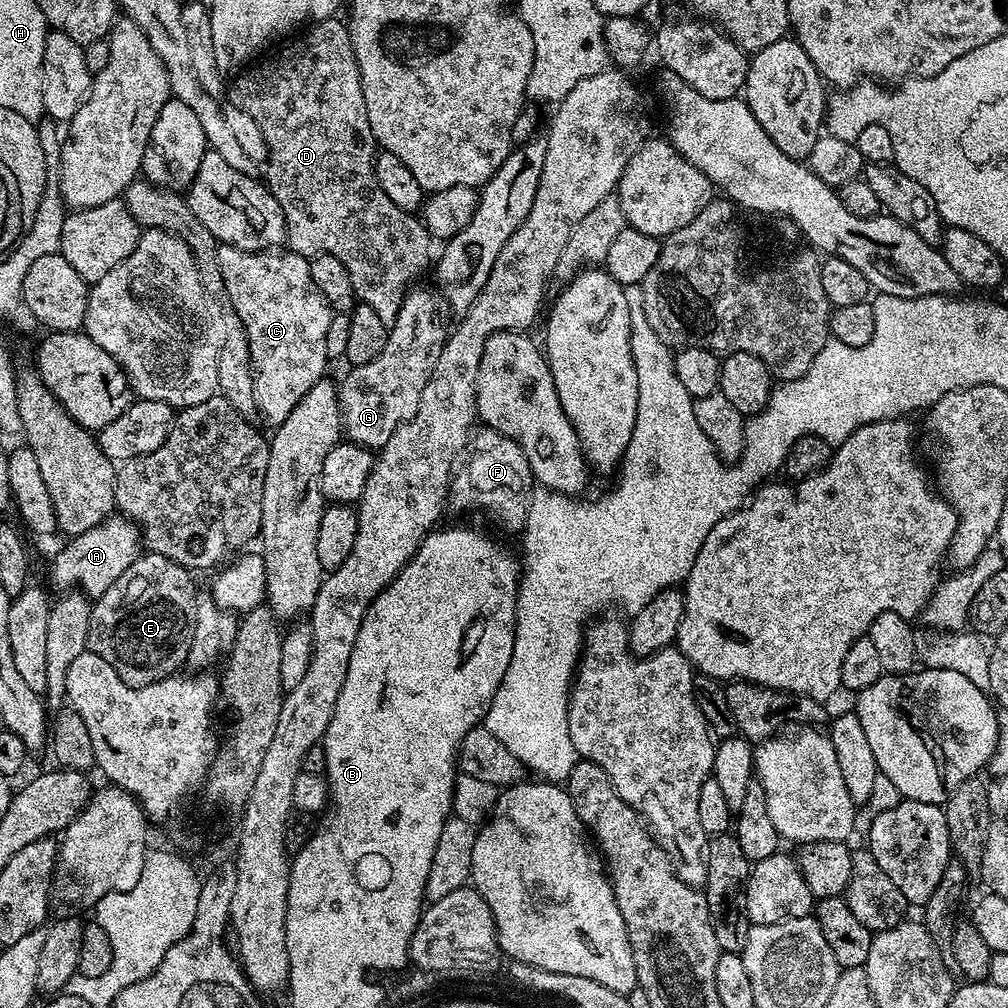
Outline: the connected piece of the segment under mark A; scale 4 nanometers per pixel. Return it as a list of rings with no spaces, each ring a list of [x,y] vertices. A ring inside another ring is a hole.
[[[123,514],[109,516],[107,520],[94,526],[94,530],[86,530],[86,534],[73,536],[67,543],[68,545],[52,560],[52,580],[60,590],[79,590],[93,602],[102,594],[106,594],[106,590],[110,590],[110,586],[118,582],[118,578],[122,578],[122,574],[130,570],[132,563],[142,554],[140,530]]]

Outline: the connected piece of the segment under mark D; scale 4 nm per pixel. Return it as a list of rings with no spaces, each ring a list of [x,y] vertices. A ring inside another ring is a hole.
[[[340,18],[317,20],[308,30],[297,40],[289,39],[289,44],[273,56],[265,55],[259,62],[245,67],[233,84],[231,81],[226,96],[232,99],[231,107],[242,110],[261,127],[268,146],[262,176],[278,206],[282,206],[287,247],[309,258],[322,254],[338,258],[350,270],[357,301],[370,306],[384,324],[391,326],[398,318],[398,310],[402,310],[402,302],[419,281],[416,279],[423,274],[428,259],[429,264],[433,259],[434,237],[428,233],[423,219],[394,206],[386,198],[386,190],[378,186],[378,145],[370,130],[370,118],[366,118],[366,98],[362,94],[347,23]]]

